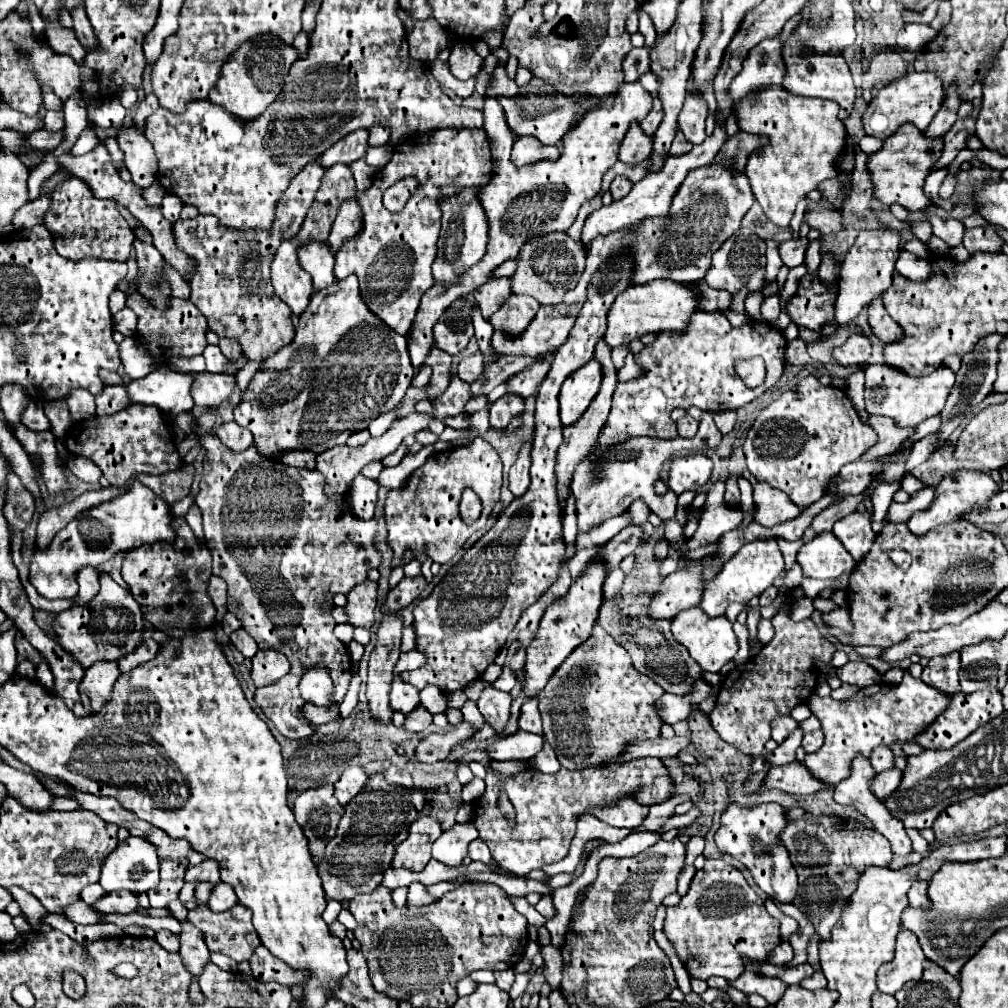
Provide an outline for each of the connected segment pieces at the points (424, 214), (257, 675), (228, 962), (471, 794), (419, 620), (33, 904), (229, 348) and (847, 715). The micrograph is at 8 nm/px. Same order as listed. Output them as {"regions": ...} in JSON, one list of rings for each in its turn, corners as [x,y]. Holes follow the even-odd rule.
{"regions":[[[[438,129],[433,133],[417,133],[415,137],[399,143],[393,149],[391,161],[379,171],[377,179],[373,179],[373,185],[365,191],[359,191],[355,197],[363,213],[363,231],[359,233],[359,237],[353,237],[351,241],[347,241],[347,245],[343,245],[343,249],[335,253],[335,277],[343,279],[355,273],[359,277],[361,297],[367,303],[367,307],[375,311],[377,317],[385,321],[385,325],[389,325],[401,335],[407,335],[419,307],[419,297],[423,297],[423,293],[431,289],[435,283],[431,277],[431,265],[437,255],[437,237],[441,229],[441,201],[445,197],[459,195],[463,189],[483,187],[489,183],[489,177],[491,177],[491,151],[483,129]],[[405,177],[415,177],[419,185],[411,195],[411,199],[407,201],[407,207],[401,213],[391,213],[381,203],[383,189],[391,187],[393,183]]],[[[265,649],[265,651],[257,651],[257,655],[251,659],[251,679],[255,683],[255,687],[263,687],[263,685],[271,685],[275,681],[279,681],[285,673],[289,673],[289,661],[283,653],[273,651],[273,649]]],[[[210,952],[211,962],[216,964],[224,971],[231,971],[235,973],[237,971],[237,962],[219,952]]],[[[475,777],[461,791],[462,800],[466,803],[474,804],[483,795],[486,785],[484,780]]],[[[625,255],[619,259],[623,261],[603,265],[603,269],[595,273],[595,279],[591,279],[587,301],[579,311],[571,337],[555,351],[551,371],[539,387],[535,437],[531,449],[531,485],[527,493],[513,499],[497,517],[491,531],[467,551],[469,557],[475,557],[475,563],[469,561],[469,577],[473,579],[461,583],[459,577],[445,577],[429,597],[421,599],[413,611],[417,651],[427,657],[427,663],[421,669],[405,671],[403,679],[417,689],[423,689],[423,685],[439,685],[447,693],[463,689],[469,681],[481,677],[481,673],[495,661],[499,649],[505,645],[523,609],[533,605],[557,579],[567,549],[563,541],[563,513],[559,507],[555,477],[555,461],[563,429],[559,421],[557,395],[563,381],[591,361],[595,343],[607,329],[609,307],[631,283],[631,261],[627,261]]],[[[15,886],[15,889],[9,889],[9,891],[11,891],[13,899],[21,905],[21,911],[27,917],[27,921],[33,925],[33,929],[37,929],[41,917],[47,915],[47,911],[39,905],[39,901],[35,901],[35,897],[31,897],[31,893],[27,893],[17,886]]],[[[221,339],[221,341],[219,341],[219,347],[221,347],[223,355],[225,355],[229,361],[237,361],[237,357],[239,357],[241,349],[239,349],[239,345],[235,345],[235,341],[227,341],[227,339]]],[[[905,671],[903,681],[899,685],[877,683],[871,687],[859,689],[851,699],[835,701],[831,697],[811,697],[807,703],[809,709],[821,721],[821,731],[825,733],[825,745],[817,753],[805,757],[807,769],[815,773],[827,785],[837,785],[851,773],[851,763],[857,755],[869,759],[875,747],[893,745],[893,743],[909,743],[915,741],[951,703],[951,695],[943,693],[921,679],[915,679],[909,671]]]]}

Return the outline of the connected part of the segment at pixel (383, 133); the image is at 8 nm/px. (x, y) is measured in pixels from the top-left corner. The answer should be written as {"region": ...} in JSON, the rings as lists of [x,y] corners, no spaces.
{"region":[[[371,127],[369,129],[369,147],[383,147],[387,143],[387,127]]]}

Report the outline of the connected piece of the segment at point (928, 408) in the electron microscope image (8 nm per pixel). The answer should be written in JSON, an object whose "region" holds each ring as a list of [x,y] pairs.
{"region":[[[887,363],[867,365],[865,367],[867,413],[891,417],[899,427],[913,427],[937,415],[943,409],[953,385],[955,385],[955,373],[947,365],[939,365],[933,373],[923,377],[907,375],[895,367],[889,367]]]}

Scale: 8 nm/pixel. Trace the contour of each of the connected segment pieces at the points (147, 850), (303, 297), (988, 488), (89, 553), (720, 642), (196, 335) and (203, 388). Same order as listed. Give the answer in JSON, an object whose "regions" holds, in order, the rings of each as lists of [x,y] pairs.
{"regions":[[[[129,835],[125,841],[121,841],[113,853],[107,855],[107,861],[103,863],[101,869],[101,879],[99,883],[103,885],[103,889],[107,893],[111,891],[133,891],[133,893],[143,893],[153,889],[159,883],[159,855],[157,855],[157,847],[151,845],[149,841],[145,841],[143,837],[133,837]]],[[[283,241],[279,245],[271,263],[271,283],[281,301],[291,307],[293,315],[301,315],[309,305],[313,281],[311,275],[299,265],[295,249],[297,245],[293,241]]],[[[959,469],[949,473],[937,487],[935,487],[935,501],[931,503],[929,509],[923,509],[919,513],[913,513],[911,519],[907,521],[907,527],[911,529],[911,533],[915,535],[923,535],[929,529],[937,527],[937,525],[947,525],[947,523],[955,523],[961,521],[967,513],[971,513],[973,509],[983,509],[987,507],[987,503],[999,493],[999,485],[983,471],[975,471],[975,469]]],[[[133,479],[127,493],[79,513],[65,529],[61,529],[47,551],[35,553],[29,567],[29,581],[37,593],[45,599],[69,599],[77,593],[75,575],[79,569],[91,565],[99,567],[103,561],[111,559],[117,551],[133,549],[143,543],[173,541],[175,531],[171,529],[169,505],[161,501],[147,485]]],[[[699,607],[679,613],[673,619],[671,631],[675,635],[675,641],[679,641],[681,645],[687,647],[689,655],[701,665],[703,671],[721,671],[721,667],[727,665],[729,661],[733,661],[733,657],[739,651],[739,641],[737,641],[737,635],[729,623],[729,619],[725,615],[723,617],[707,617]]],[[[133,293],[127,297],[127,307],[137,315],[135,339],[145,347],[155,365],[167,365],[171,359],[189,359],[201,355],[207,347],[207,319],[189,299],[171,297],[167,301],[167,307],[159,309],[141,293]]],[[[191,373],[193,385],[191,385],[191,397],[197,403],[197,407],[203,407],[207,411],[217,411],[221,403],[229,401],[229,397],[235,391],[235,377],[221,373]]]]}

